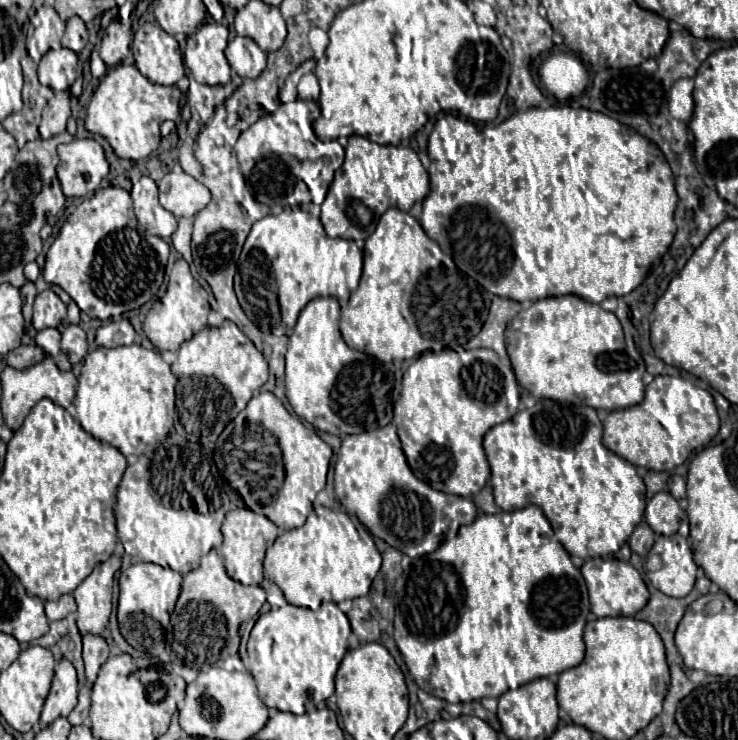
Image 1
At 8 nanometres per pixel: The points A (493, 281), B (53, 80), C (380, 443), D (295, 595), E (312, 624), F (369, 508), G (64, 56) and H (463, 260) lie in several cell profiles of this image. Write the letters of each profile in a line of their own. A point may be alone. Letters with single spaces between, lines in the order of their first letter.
A H
B G
C F
D
E

